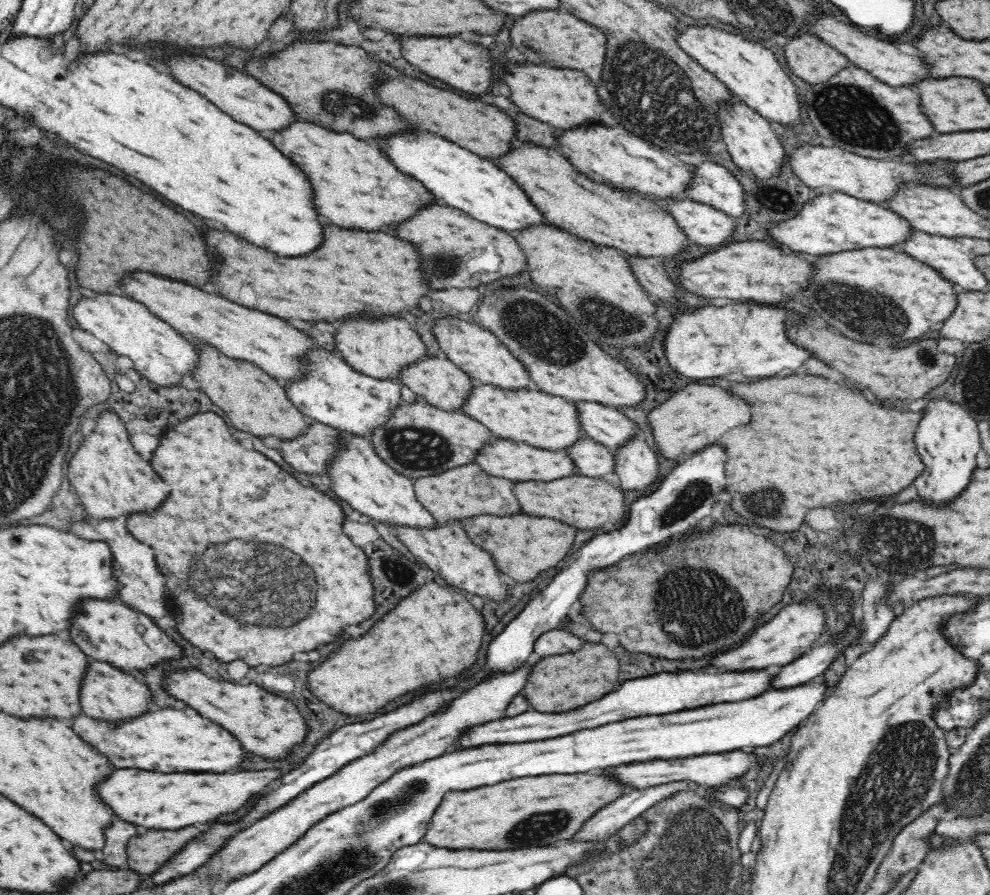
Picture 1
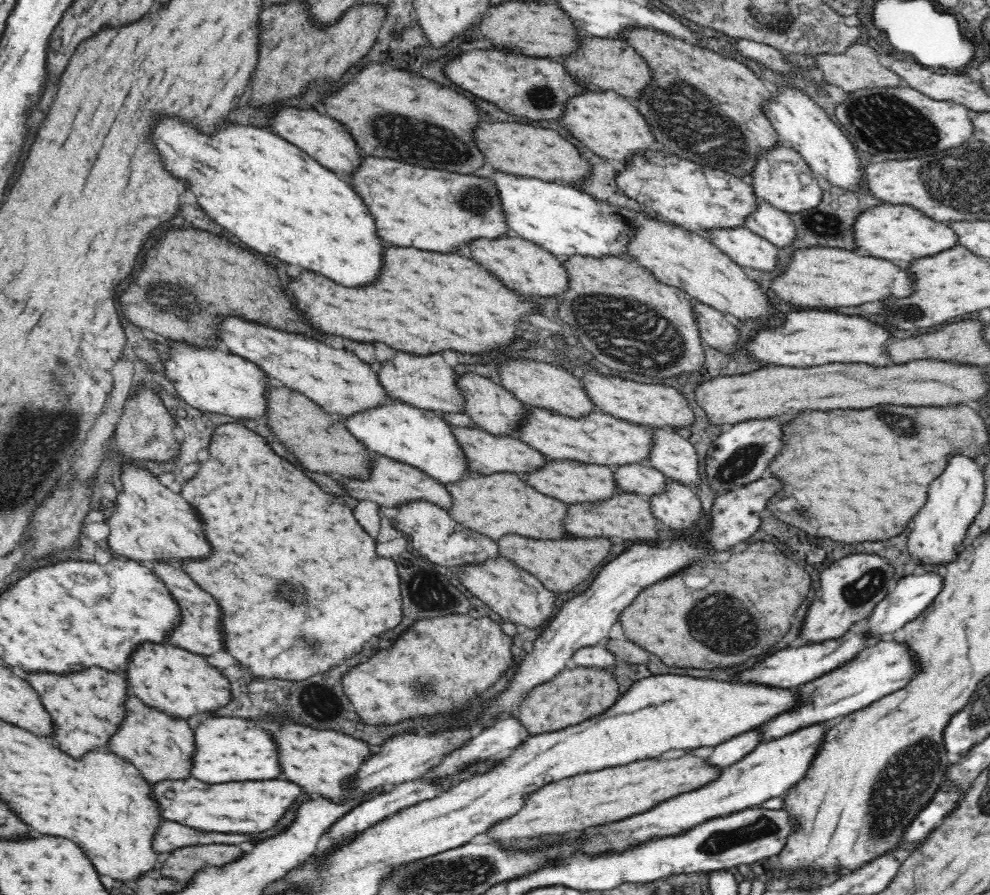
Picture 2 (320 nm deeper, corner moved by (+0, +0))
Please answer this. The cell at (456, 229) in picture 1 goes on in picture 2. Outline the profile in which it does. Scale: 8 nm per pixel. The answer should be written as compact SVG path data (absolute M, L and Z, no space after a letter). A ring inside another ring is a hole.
M515 235L500 237L498 240L476 240L472 246L472 258L490 270L502 284L520 294L538 296L560 296L568 290L569 274L564 261L526 239Z

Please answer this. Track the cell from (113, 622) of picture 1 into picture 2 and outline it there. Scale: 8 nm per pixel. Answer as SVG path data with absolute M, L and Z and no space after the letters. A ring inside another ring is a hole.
M144 643L131 658L127 682L129 692L148 707L176 719L216 712L231 701L231 684L225 675L200 654L164 643Z

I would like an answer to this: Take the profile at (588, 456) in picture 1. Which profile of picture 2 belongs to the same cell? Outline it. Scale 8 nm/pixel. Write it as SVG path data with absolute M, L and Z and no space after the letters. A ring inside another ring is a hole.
M641 464L618 466L614 468L614 477L620 492L638 494L646 498L668 492L668 482L671 481L660 470Z

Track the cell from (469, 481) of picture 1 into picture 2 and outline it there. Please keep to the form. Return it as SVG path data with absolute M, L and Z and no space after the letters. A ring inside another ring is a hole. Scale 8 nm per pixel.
M516 474L472 475L462 482L448 484L445 488L453 498L450 517L469 530L480 532L492 540L499 541L509 534L533 539L567 539L571 536L564 529L569 505L532 490Z

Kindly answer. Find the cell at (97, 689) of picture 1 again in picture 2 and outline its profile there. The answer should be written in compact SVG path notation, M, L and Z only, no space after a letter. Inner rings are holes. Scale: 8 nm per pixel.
M130 694L125 702L128 716L120 723L120 730L112 736L108 750L132 762L148 782L180 780L190 778L192 754L194 754L194 732L184 720L176 720L148 707L140 698Z

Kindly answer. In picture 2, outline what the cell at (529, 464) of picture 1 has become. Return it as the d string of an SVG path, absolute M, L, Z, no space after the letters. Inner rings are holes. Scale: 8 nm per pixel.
M549 460L548 464L534 472L534 474L527 474L522 476L528 480L532 488L536 488L542 494L548 494L552 498L558 498L566 504L580 504L585 502L595 503L598 501L605 501L616 494L620 494L620 487L616 483L614 477L614 468L609 466L586 465L582 462L570 461L554 461Z

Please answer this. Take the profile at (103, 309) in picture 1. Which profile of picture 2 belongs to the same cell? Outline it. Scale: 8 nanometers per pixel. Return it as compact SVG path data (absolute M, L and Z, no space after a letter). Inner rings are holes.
M171 342L160 352L163 350L168 350L171 356L171 360L161 362L165 368L165 375L174 383L175 393L188 405L204 413L222 414L240 420L267 418L267 394L275 381L271 380L259 366L254 366L249 360L227 352L224 348L198 349L198 347L190 347L188 343Z

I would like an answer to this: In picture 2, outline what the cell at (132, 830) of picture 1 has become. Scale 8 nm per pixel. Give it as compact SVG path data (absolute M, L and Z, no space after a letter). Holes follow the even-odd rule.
M166 820L154 836L154 850L156 852L172 852L173 850L196 846L196 844L242 844L254 842L254 836L246 834L218 834L218 832L200 832L178 822Z

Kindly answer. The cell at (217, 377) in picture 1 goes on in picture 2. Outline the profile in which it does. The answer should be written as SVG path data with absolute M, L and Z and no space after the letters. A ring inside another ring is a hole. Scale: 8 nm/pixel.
M275 383L267 394L267 417L273 434L308 470L330 472L348 480L370 480L375 456L346 428L344 419L334 420L317 402L305 394Z

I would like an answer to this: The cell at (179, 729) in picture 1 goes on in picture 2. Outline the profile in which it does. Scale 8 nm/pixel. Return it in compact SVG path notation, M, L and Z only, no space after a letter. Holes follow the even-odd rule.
M234 717L208 718L196 728L196 754L192 776L208 782L244 782L244 780L272 780L282 778L276 742L272 740L272 725L260 724L254 719Z

